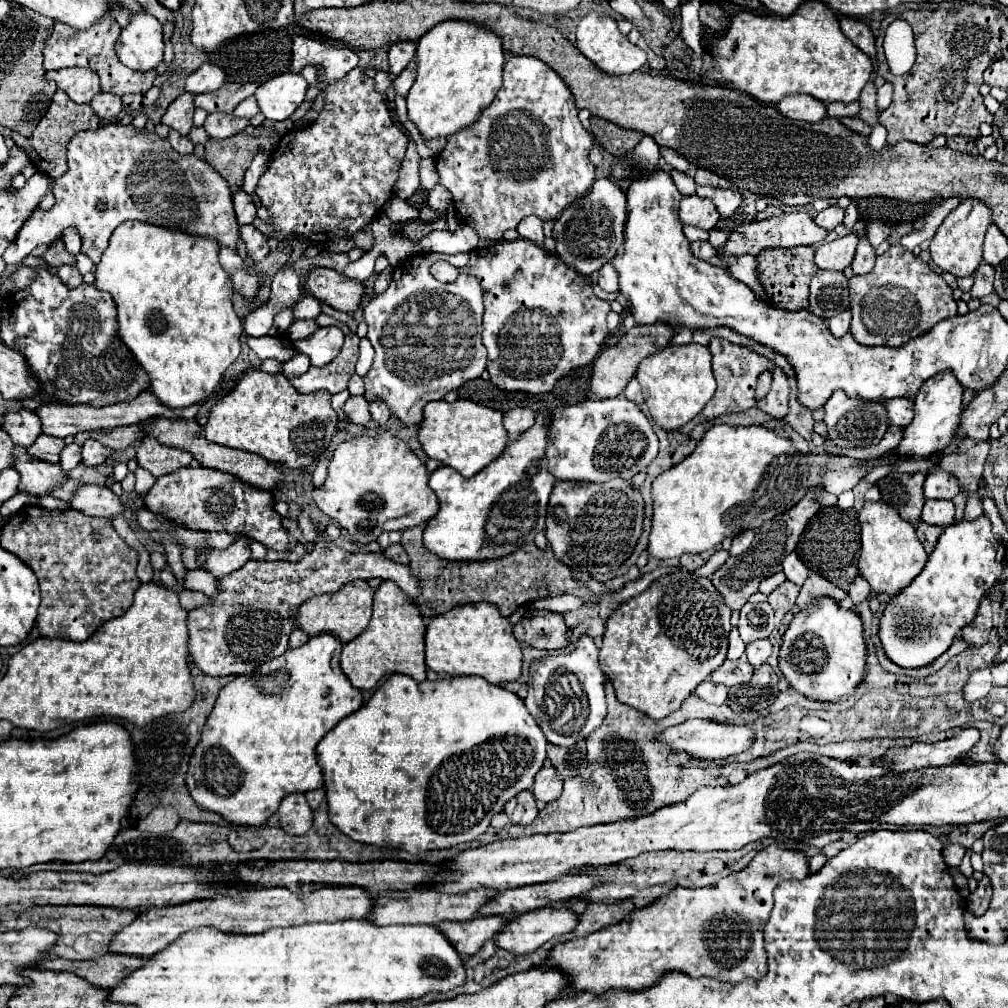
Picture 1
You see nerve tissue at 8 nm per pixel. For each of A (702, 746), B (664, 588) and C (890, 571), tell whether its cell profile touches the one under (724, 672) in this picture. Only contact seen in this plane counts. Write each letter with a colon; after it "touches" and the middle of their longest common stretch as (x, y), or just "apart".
A: apart
B: touches (716, 668)
C: apart

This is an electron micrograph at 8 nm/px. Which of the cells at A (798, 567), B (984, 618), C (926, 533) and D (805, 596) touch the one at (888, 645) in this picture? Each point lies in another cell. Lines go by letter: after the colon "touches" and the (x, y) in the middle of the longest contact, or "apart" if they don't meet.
A: apart
B: touches (974, 616)
C: touches (936, 541)
D: apart

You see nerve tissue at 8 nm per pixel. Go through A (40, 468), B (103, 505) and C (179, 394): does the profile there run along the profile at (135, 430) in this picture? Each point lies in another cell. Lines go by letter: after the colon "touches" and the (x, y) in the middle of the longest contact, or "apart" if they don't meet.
A: apart
B: apart
C: apart

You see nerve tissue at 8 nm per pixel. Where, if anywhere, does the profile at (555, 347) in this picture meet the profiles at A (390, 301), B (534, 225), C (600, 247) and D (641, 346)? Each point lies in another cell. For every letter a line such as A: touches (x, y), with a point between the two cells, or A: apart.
A: touches (474, 277)
B: touches (530, 240)
C: touches (571, 266)
D: touches (598, 354)

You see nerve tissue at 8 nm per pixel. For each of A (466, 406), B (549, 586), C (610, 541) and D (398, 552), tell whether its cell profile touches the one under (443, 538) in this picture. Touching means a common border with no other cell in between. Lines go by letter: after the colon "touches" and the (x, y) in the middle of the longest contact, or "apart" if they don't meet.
A: touches (482, 468)
B: touches (467, 560)
C: touches (547, 505)
D: apart

